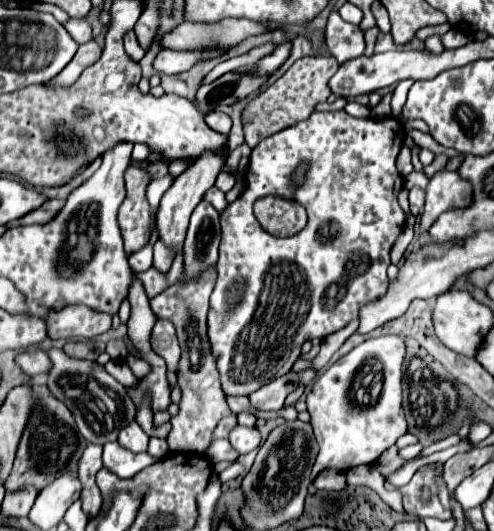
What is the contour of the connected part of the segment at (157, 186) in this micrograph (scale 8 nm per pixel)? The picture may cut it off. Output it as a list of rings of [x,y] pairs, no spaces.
[[[166,175],[166,177],[162,177],[162,179],[154,179],[150,185],[148,185],[148,189],[146,189],[146,197],[148,197],[148,203],[150,203],[150,207],[152,207],[152,229],[150,229],[150,233],[154,233],[154,229],[156,229],[156,223],[154,223],[154,215],[156,215],[156,211],[158,211],[158,203],[160,203],[160,197],[164,195],[164,191],[172,185],[172,177],[170,175]]]

